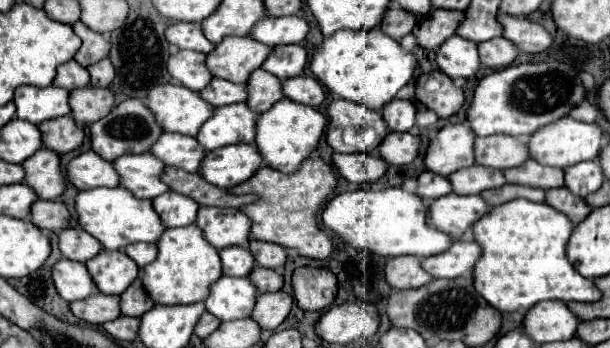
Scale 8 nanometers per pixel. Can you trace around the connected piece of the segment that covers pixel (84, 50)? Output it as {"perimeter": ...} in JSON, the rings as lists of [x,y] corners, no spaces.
{"perimeter":[[[82,21],[74,23],[72,29],[82,39],[82,47],[74,55],[74,59],[80,65],[90,67],[90,65],[94,65],[94,63],[98,63],[98,61],[102,61],[102,59],[108,57],[108,53],[110,53],[110,41],[108,41],[108,37],[104,37],[102,33],[96,33],[92,29],[88,29]]]}

